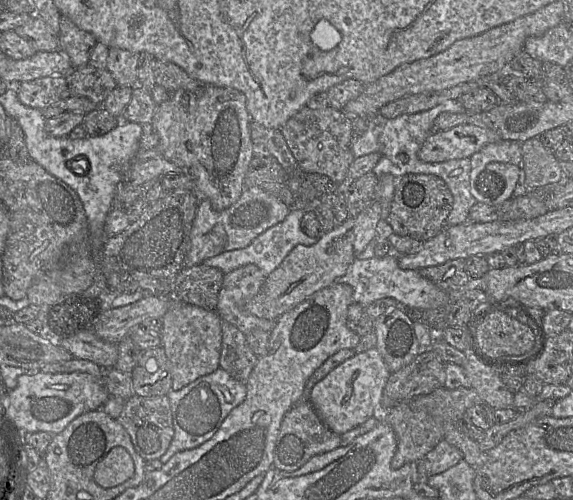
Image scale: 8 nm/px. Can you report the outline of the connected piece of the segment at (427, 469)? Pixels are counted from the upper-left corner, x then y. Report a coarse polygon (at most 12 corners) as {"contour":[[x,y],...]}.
{"contour":[[442,439],[417,462],[420,481],[446,471],[462,458]]}

